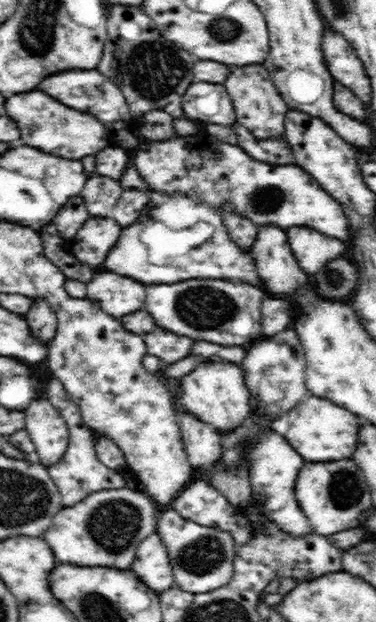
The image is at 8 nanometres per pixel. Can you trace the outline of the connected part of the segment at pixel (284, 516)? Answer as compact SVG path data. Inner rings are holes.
M272 431L272 435L264 435L264 439L260 439L260 443L256 443L256 447L252 447L252 455L248 455L248 459L252 459L250 461L252 465L246 465L248 480L252 486L249 507L258 510L283 533L295 539L304 539L304 537L312 535L313 527L305 517L303 509L299 507L294 491L296 475L302 469L304 459L284 441L284 437L280 437L280 433L274 433L274 431Z

